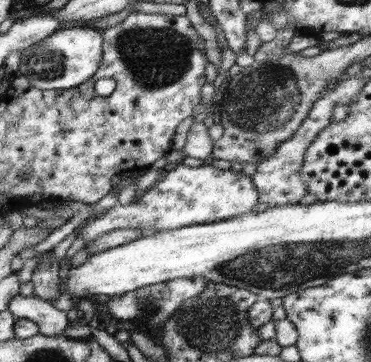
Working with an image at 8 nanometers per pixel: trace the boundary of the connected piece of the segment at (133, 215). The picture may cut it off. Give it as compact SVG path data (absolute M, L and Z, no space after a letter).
M180 164L169 172L163 172L160 179L144 194L139 195L133 203L129 205L121 205L118 203L109 212L102 214L95 218L95 220L88 222L81 229L78 229L73 237L76 235L78 238L78 235L81 234L87 245L87 243L93 241L96 237L115 229L140 229L142 235L147 237L159 231L169 231L202 223L220 222L224 219L234 218L238 215L252 212L253 207L260 202L258 197L259 194L255 184L252 182L251 176L247 176L242 172L237 173L230 169L220 169L212 164L205 164L198 167Z

